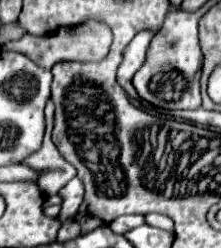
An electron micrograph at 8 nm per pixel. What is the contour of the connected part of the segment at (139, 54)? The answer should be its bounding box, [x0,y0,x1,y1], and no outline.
[118,31,152,99]

